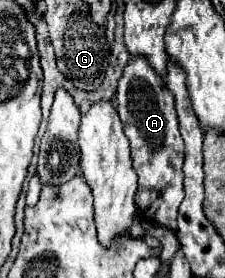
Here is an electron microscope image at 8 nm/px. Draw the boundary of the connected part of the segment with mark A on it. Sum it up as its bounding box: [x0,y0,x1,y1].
[116,57,184,231]

